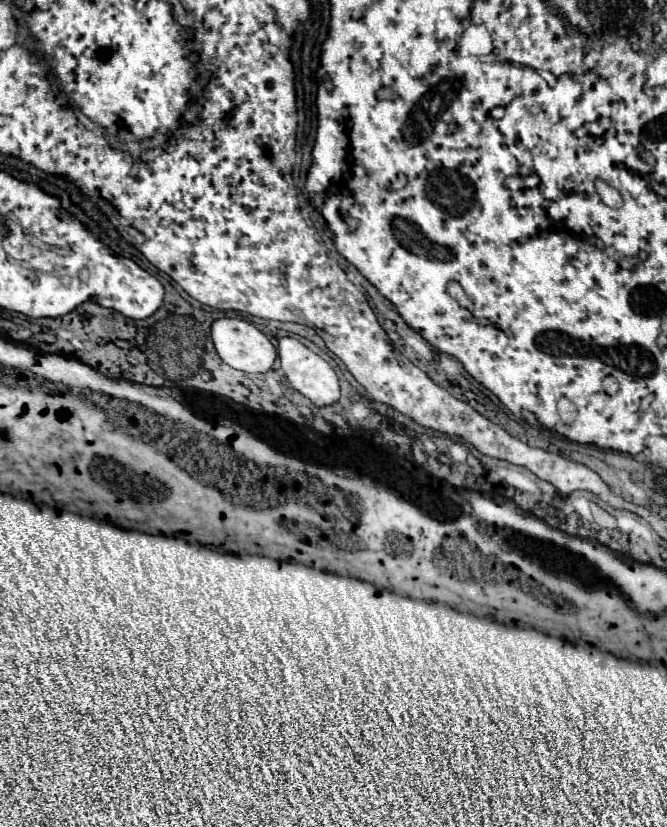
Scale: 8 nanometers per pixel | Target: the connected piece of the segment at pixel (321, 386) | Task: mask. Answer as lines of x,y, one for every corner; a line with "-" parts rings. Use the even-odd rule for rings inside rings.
290,336
280,338
278,356
280,356
282,370
284,370
290,386
294,390
298,390
302,396
306,396
314,406
322,408
322,406
336,404
340,400
340,384
338,384
338,376
336,376
334,368
324,358
320,358
310,348
306,348
302,342
298,342
296,338
290,338

